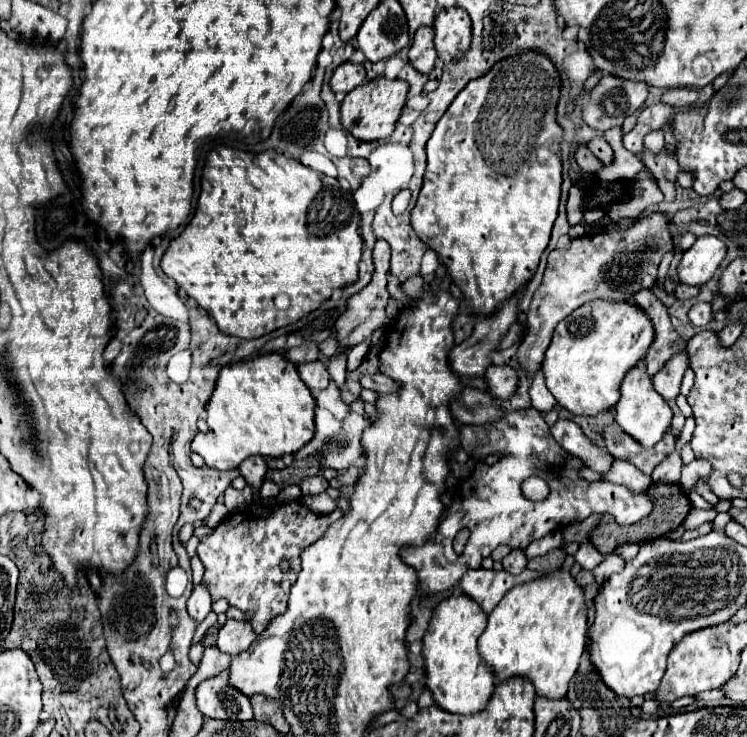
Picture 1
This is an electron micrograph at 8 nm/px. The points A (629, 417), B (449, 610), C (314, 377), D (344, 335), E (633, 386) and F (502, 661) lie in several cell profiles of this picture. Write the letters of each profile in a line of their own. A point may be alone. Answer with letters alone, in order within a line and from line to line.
A E
B
C
D
F

